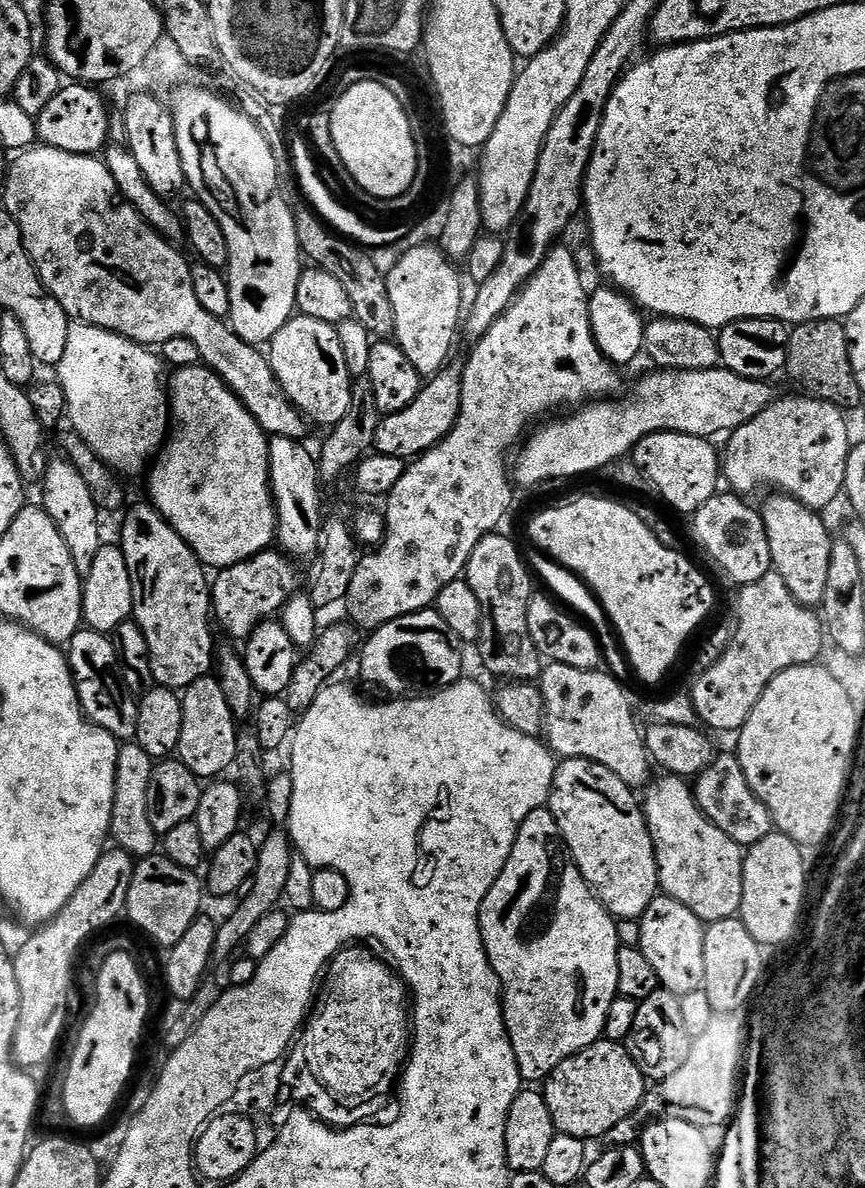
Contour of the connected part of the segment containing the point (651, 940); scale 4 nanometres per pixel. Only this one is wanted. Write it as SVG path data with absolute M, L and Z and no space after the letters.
M663 894L655 900L640 917L641 942L639 947L646 954L650 966L654 966L654 974L658 974L660 987L676 996L685 996L691 992L701 991L706 974L706 954L704 953L703 920L686 910L682 902Z

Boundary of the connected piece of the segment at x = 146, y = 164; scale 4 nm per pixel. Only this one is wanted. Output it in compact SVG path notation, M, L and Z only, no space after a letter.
M143 94L134 97L128 107L123 109L123 113L129 134L127 147L138 161L142 174L146 174L146 182L150 182L152 189L165 198L173 198L180 191L185 191L182 158L178 158L178 142L169 105L163 99Z

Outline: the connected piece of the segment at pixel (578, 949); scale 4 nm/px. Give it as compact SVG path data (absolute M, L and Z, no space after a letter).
M545 806L530 813L526 818L526 822L520 824L518 838L514 838L514 850L510 850L510 858L506 858L506 866L502 866L502 874L498 874L494 886L490 886L480 911L482 942L484 943L490 966L496 972L498 979L500 979L500 990L504 1006L504 1025L508 1031L510 1046L514 1046L514 1058L518 1062L521 1081L537 1080L537 1082L543 1082L547 1080L548 1075L559 1064L566 1062L566 1058L586 1050L586 1046L590 1046L593 1042L603 1037L604 1027L606 1026L606 1014L610 1014L610 1006L616 1001L618 995L618 954L620 953L621 945L618 938L618 930L616 929L617 921L617 917L613 916L604 907L604 903L596 897L591 886L584 881L578 866L572 861L572 857L568 855L568 848L565 846L563 838L560 837L558 822L554 822L552 811Z

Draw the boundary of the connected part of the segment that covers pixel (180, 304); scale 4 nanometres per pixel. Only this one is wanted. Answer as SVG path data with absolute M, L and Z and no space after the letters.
M33 146L27 150L21 151L16 161L11 161L10 167L7 169L4 181L4 204L3 211L9 212L14 218L14 222L18 222L20 233L24 239L24 245L28 251L28 257L32 259L33 266L40 276L40 281L44 284L46 291L53 296L58 302L58 306L62 306L62 310L66 310L69 321L83 322L93 324L99 328L105 328L111 332L117 332L120 336L133 340L138 344L145 346L159 346L167 342L170 338L190 338L190 342L194 342L194 346L198 346L198 354L201 361L207 367L211 368L216 375L222 378L225 386L232 391L242 402L242 406L246 406L246 410L258 422L258 426L269 437L277 436L278 438L288 438L297 441L303 441L304 435L307 434L310 424L305 417L301 416L300 411L294 407L288 400L288 396L282 390L282 386L278 382L278 378L274 374L272 364L268 360L267 355L257 345L248 344L242 338L238 338L238 334L229 326L221 317L214 314L206 314L206 310L202 310L198 298L194 295L194 282L192 281L192 264L182 253L179 252L177 245L171 240L162 238L153 230L151 226L142 218L142 214L138 214L138 210L134 210L134 206L130 206L124 201L123 194L118 190L118 186L114 182L114 178L110 178L110 170L105 166L103 159L96 156L83 156L82 154L70 154L66 150L58 150L57 148L49 148L47 146Z

